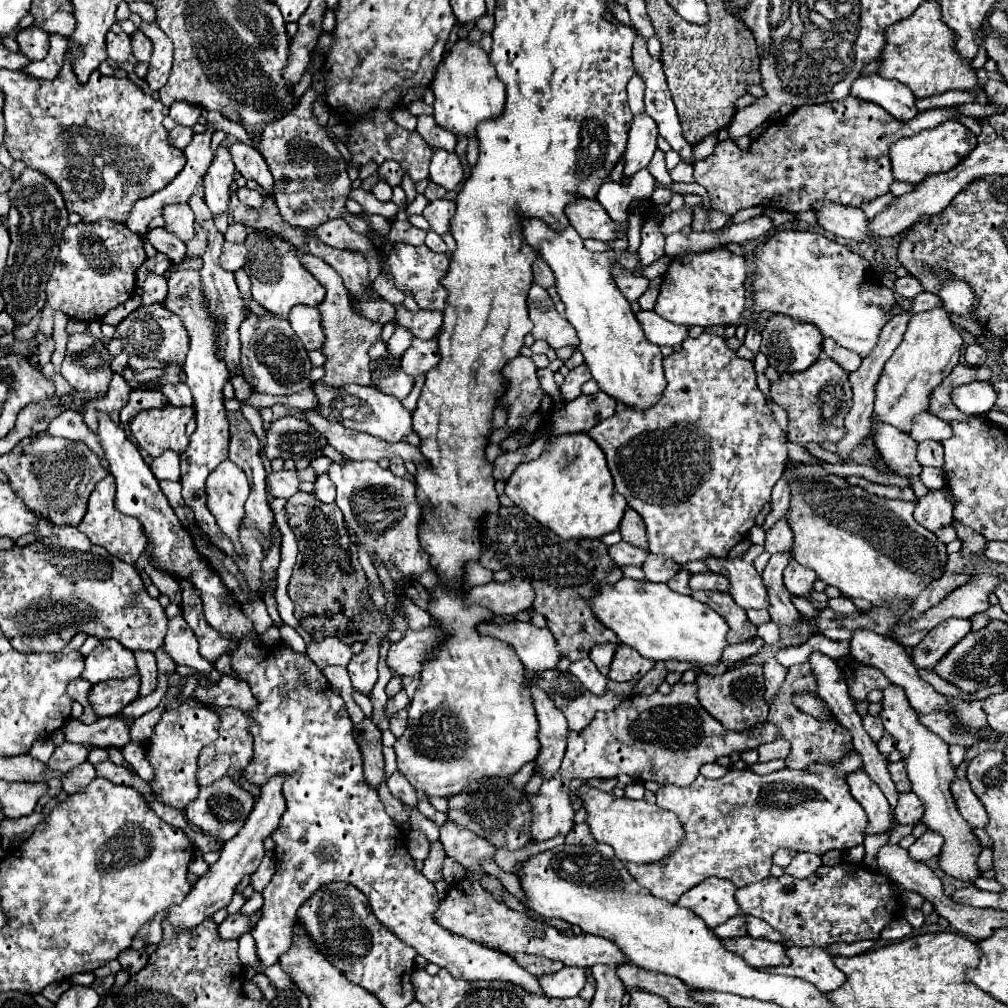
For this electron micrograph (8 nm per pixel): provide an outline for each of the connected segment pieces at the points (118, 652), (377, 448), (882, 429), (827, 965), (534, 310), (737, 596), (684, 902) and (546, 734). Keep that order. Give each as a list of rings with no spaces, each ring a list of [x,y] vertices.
[[[107,639],[87,655],[81,677],[91,683],[99,683],[107,679],[129,679],[133,675],[137,675],[133,651],[121,647],[115,639]]]
[[[303,411],[303,417],[307,419],[309,425],[313,425],[327,439],[329,445],[333,445],[347,459],[379,461],[379,459],[391,459],[391,457],[399,455],[405,461],[425,463],[421,451],[413,445],[403,443],[403,441],[387,443],[387,441],[373,437],[373,435],[367,435],[363,431],[349,429],[337,421],[323,419],[317,411]]]
[[[879,423],[875,433],[875,445],[893,473],[905,477],[921,473],[921,465],[917,463],[917,441],[913,441],[911,435],[905,435],[887,423]]]
[[[789,947],[785,949],[791,963],[787,967],[761,967],[767,973],[781,973],[813,983],[821,993],[839,989],[845,983],[845,973],[833,965],[833,957],[821,947]]]
[[[533,283],[527,303],[529,303],[529,319],[535,323],[531,331],[535,339],[547,341],[551,349],[561,349],[561,347],[577,349],[579,347],[579,339],[571,323],[555,311],[553,301],[543,287]]]
[[[751,545],[741,557],[729,559],[729,557],[705,557],[703,563],[709,571],[721,573],[729,579],[729,593],[743,609],[767,609],[765,599],[765,585],[761,577],[755,573],[753,559],[763,553],[763,545]]]
[[[709,877],[699,885],[691,887],[687,893],[683,893],[677,905],[691,909],[705,921],[709,929],[715,929],[717,925],[725,923],[727,919],[739,913],[739,905],[733,897],[735,891],[737,887],[733,887],[733,883]]]
[[[533,677],[529,679],[529,689],[533,695],[537,719],[539,719],[539,731],[537,731],[539,755],[535,757],[535,765],[541,771],[543,779],[551,779],[559,771],[561,759],[565,755],[567,723],[561,711],[553,707],[553,701],[549,699],[549,695],[545,695],[545,691],[537,687]]]

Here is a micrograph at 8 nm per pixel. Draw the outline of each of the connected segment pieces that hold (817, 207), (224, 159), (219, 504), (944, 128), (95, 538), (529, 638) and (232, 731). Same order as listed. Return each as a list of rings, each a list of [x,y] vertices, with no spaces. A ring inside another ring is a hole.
[[[817,201],[813,205],[813,211],[817,215],[817,223],[825,231],[829,231],[837,237],[845,237],[845,239],[869,241],[869,237],[865,235],[867,219],[865,219],[861,209],[847,207],[847,205],[841,205],[841,203]]]
[[[225,147],[215,151],[215,159],[209,171],[203,175],[203,189],[205,189],[205,203],[213,215],[219,215],[229,209],[229,185],[233,181],[235,165]]]
[[[233,461],[221,463],[205,481],[207,509],[217,519],[219,529],[231,539],[235,551],[245,559],[245,551],[239,541],[239,523],[243,519],[243,505],[249,497],[249,483],[241,467]]]
[[[955,119],[949,121],[949,123],[943,123],[941,127],[925,129],[921,133],[913,135],[913,137],[903,137],[897,143],[893,143],[893,147],[891,147],[891,169],[893,169],[893,177],[897,181],[905,181],[905,183],[917,185],[927,175],[943,173],[943,171],[953,169],[975,147],[977,147],[977,135],[973,135],[967,127],[963,127]]]
[[[107,475],[105,479],[101,479],[91,497],[89,497],[89,507],[87,513],[83,517],[83,521],[79,523],[79,531],[85,533],[89,537],[89,541],[93,545],[99,545],[103,549],[107,549],[111,555],[115,555],[117,559],[135,565],[135,561],[139,559],[139,555],[145,551],[147,543],[145,543],[145,535],[141,535],[141,527],[135,519],[131,519],[129,515],[123,515],[115,509],[115,485],[113,485],[113,475]]]
[[[513,621],[513,623],[501,623],[501,625],[483,623],[479,631],[483,635],[491,635],[509,643],[529,673],[553,669],[563,657],[561,651],[557,649],[553,633],[547,627],[539,629],[533,623]]]
[[[211,707],[219,713],[221,717],[221,729],[219,729],[219,739],[215,743],[211,743],[209,747],[205,747],[199,755],[199,767],[197,767],[197,783],[199,785],[211,785],[213,781],[225,777],[227,769],[233,767],[237,773],[241,771],[241,767],[245,767],[249,763],[251,755],[251,735],[249,735],[249,725],[251,725],[251,717],[243,711],[237,709],[217,709]]]

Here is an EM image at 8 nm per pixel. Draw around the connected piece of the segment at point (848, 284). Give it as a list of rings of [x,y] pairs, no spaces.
[[[775,231],[775,235],[769,237],[769,241],[759,243],[753,251],[755,259],[755,275],[753,275],[753,305],[749,313],[747,323],[747,337],[745,345],[753,349],[755,353],[760,351],[761,333],[756,329],[757,319],[761,311],[773,311],[773,313],[785,313],[797,321],[813,323],[821,329],[823,337],[831,337],[837,341],[837,345],[857,351],[861,357],[869,355],[869,351],[875,347],[877,337],[883,329],[883,325],[889,321],[889,311],[895,305],[895,297],[891,289],[879,285],[879,283],[867,283],[867,273],[871,263],[863,259],[857,253],[851,253],[847,247],[839,245],[837,241],[831,241],[823,235],[809,233],[809,231]]]

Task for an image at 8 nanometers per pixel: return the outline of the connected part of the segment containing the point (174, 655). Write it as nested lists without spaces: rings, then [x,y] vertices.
[[[181,615],[169,619],[169,631],[165,635],[163,647],[177,665],[187,665],[199,673],[209,673],[213,669],[213,665],[201,657],[195,633]]]

